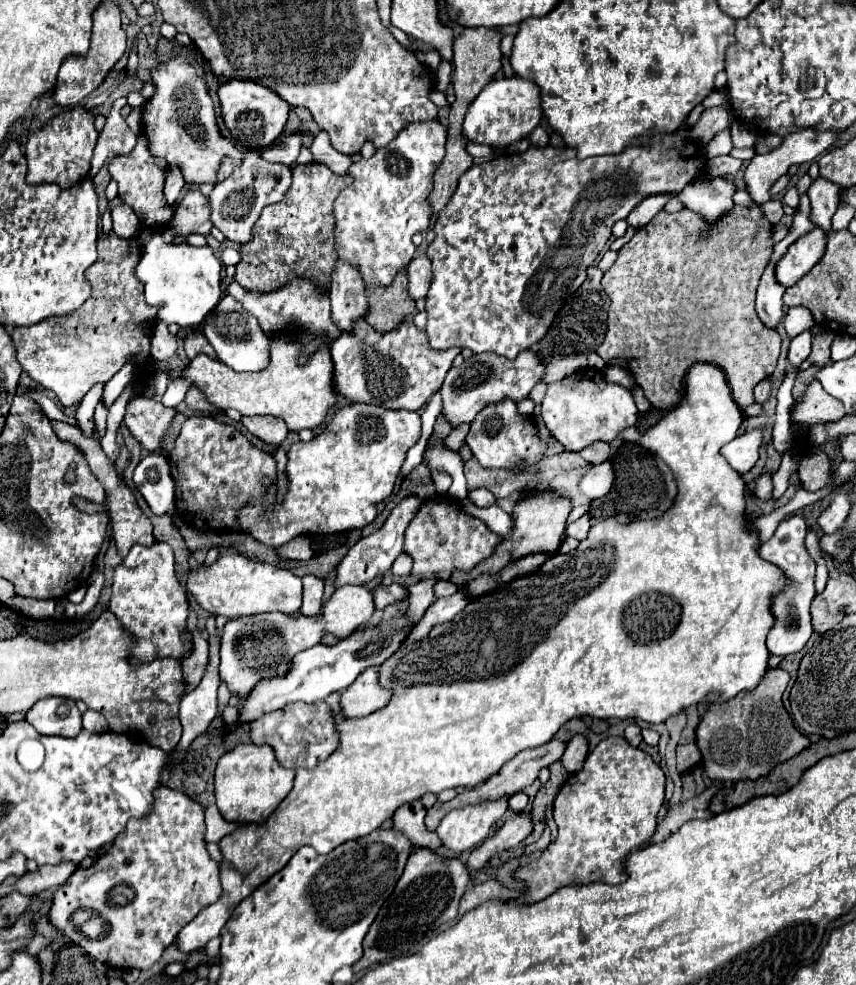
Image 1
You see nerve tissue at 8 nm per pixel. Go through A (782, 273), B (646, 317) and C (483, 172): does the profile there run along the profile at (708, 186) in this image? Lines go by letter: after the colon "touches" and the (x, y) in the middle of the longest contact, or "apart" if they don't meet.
A: apart
B: touches (705, 219)
C: touches (690, 183)

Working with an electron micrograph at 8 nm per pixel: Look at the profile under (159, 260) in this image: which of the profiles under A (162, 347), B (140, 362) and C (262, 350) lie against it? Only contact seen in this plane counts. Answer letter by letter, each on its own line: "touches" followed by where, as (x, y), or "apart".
A: touches (161, 321)
B: touches (143, 287)
C: touches (210, 312)

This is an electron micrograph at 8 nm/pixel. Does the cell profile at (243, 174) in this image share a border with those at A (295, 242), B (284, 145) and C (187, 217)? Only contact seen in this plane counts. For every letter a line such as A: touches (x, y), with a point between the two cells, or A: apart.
A: touches (267, 204)
B: touches (271, 161)
C: touches (210, 211)

